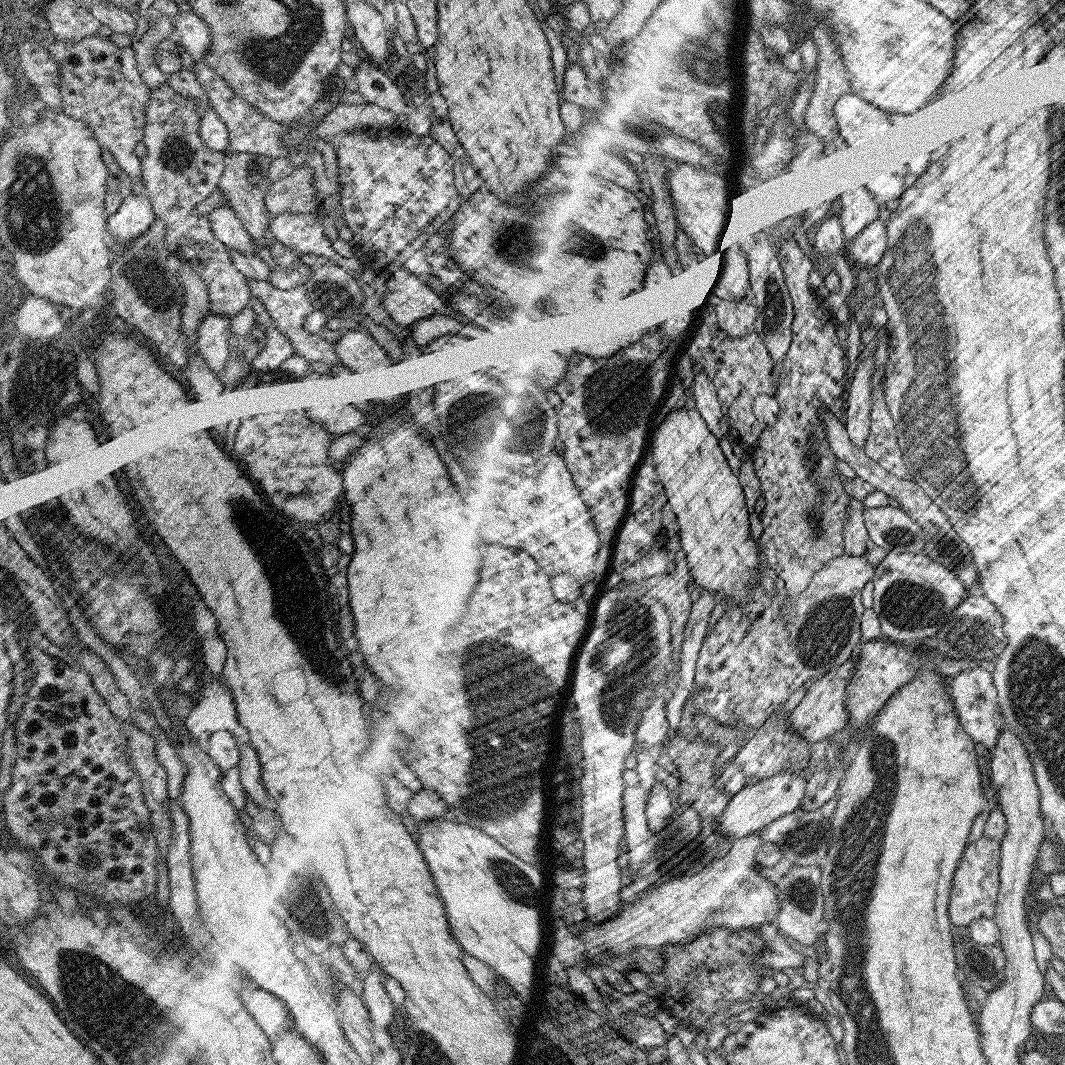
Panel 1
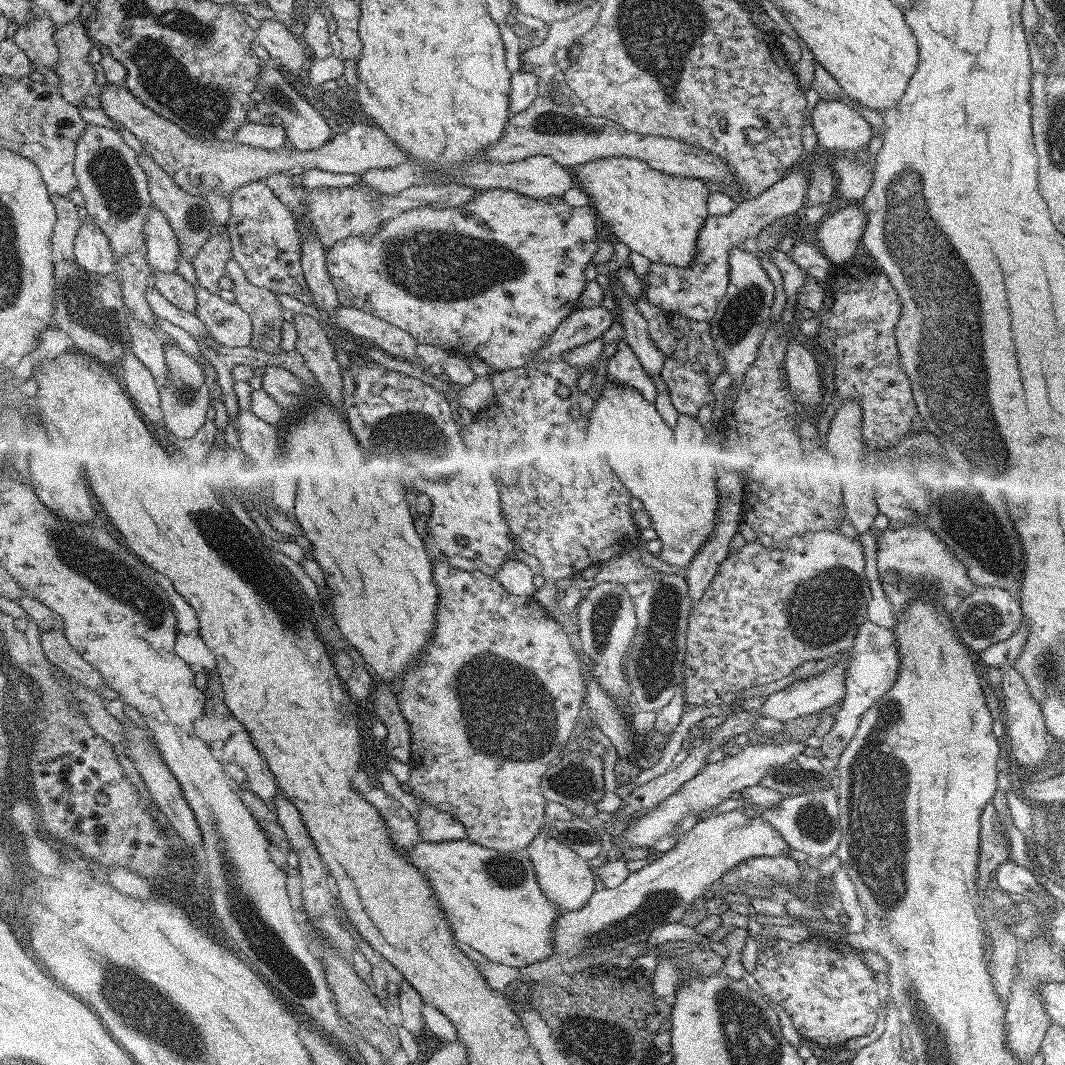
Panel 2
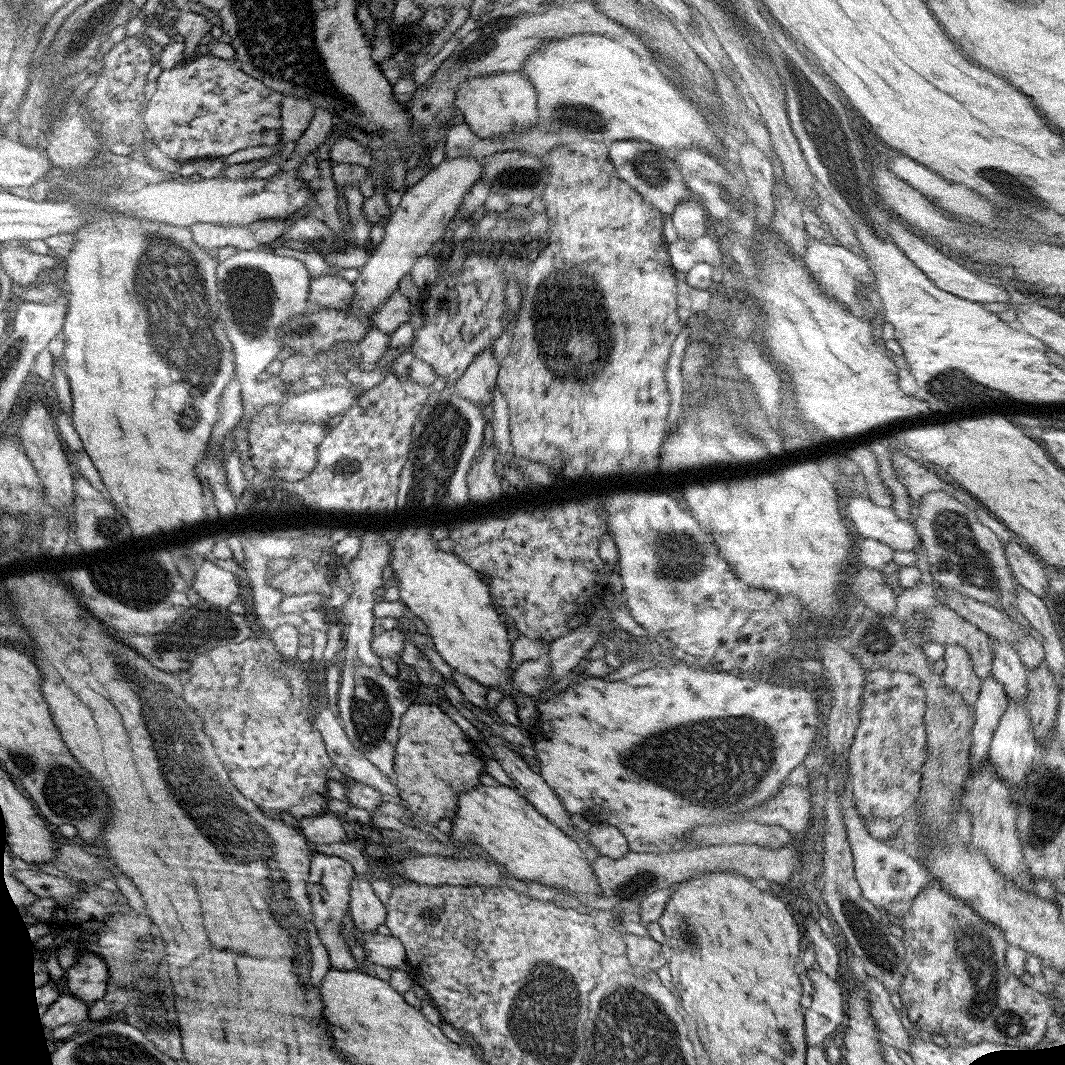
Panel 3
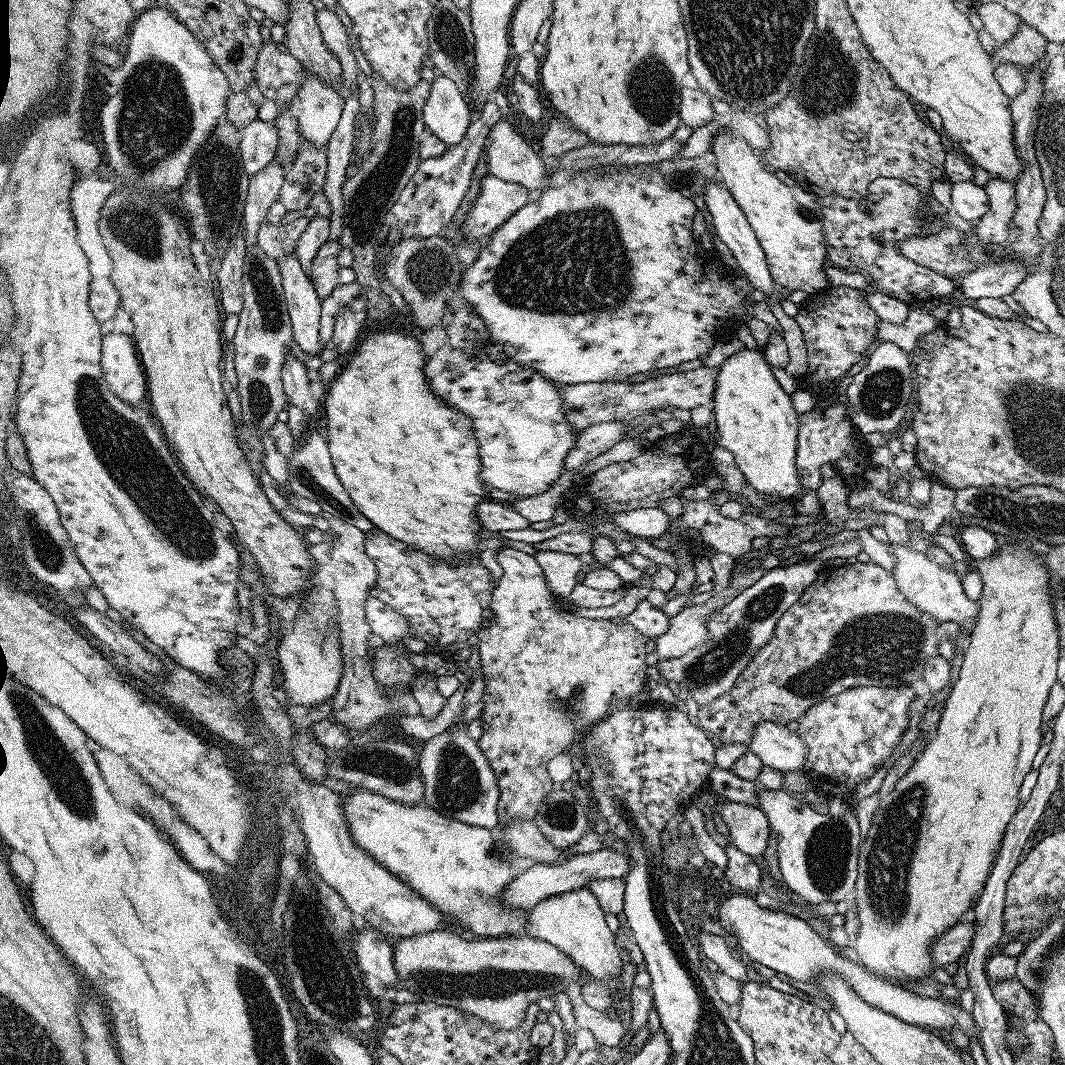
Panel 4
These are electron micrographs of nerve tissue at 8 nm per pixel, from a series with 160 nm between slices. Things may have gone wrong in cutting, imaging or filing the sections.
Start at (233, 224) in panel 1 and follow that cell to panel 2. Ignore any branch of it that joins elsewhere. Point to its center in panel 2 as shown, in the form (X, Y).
(162, 246)

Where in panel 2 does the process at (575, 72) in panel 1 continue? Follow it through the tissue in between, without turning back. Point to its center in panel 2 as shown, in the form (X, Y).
(527, 90)

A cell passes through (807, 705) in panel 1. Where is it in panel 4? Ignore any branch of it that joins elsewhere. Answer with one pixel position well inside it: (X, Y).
(779, 748)

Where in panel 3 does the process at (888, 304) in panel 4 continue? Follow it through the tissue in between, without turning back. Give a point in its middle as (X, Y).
(347, 761)

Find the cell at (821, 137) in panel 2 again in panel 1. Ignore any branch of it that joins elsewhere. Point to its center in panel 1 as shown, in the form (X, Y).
(867, 129)

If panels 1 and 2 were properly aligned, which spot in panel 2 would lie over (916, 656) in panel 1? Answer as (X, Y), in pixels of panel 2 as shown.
(926, 642)

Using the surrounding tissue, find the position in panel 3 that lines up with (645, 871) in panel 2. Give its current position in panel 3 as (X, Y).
(416, 165)

